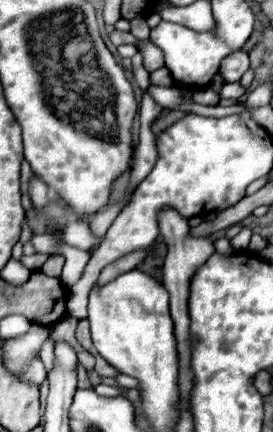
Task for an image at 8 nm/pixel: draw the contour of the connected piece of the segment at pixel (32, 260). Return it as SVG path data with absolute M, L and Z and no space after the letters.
M45 254L23 255L20 262L30 270L38 270L42 267L49 256Z

